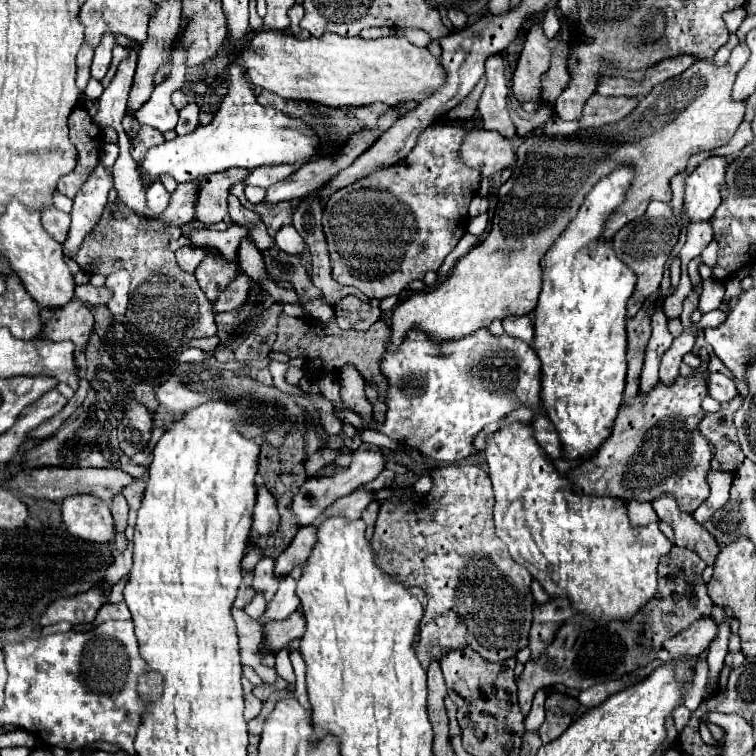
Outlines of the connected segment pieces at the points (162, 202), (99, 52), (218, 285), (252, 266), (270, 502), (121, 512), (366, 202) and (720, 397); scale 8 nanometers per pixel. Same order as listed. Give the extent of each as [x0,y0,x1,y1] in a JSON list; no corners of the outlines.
[[146,182,170,214],[92,36,116,80],[196,256,240,304],[238,237,300,302],[252,486,278,534],[112,494,128,532],[322,122,480,300],[708,374,738,402]]

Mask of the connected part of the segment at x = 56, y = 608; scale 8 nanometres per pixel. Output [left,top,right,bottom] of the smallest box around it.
[40,588,106,626]

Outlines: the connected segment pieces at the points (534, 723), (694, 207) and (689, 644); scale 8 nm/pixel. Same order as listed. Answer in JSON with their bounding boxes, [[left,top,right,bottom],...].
[[526,690,546,732],[684,156,728,222],[664,618,718,656]]

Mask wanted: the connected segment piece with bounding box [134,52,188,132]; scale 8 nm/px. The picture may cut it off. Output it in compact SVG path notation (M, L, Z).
M174 52L174 64L172 64L172 74L168 80L158 84L150 96L150 100L134 114L138 122L152 126L160 132L168 132L176 128L178 122L178 110L174 108L170 96L174 90L184 88L186 84L186 60L182 60L182 52Z

